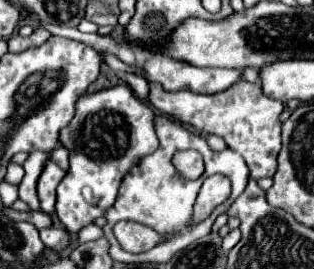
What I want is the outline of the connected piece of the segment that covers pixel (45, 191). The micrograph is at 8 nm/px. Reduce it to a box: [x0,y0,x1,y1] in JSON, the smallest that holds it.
[37,161,65,215]

